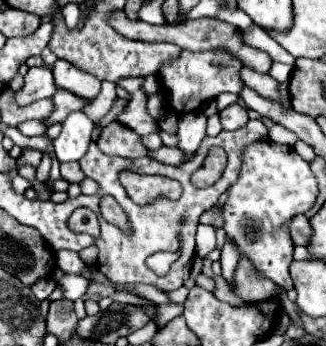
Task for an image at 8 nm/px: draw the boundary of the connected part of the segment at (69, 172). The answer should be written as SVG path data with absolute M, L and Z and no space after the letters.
M70 161L70 163L62 163L62 179L66 179L66 181L76 181L76 183L80 183L82 181L82 177L84 177L84 173L82 173L82 169L80 169L80 165L76 163L76 161Z

